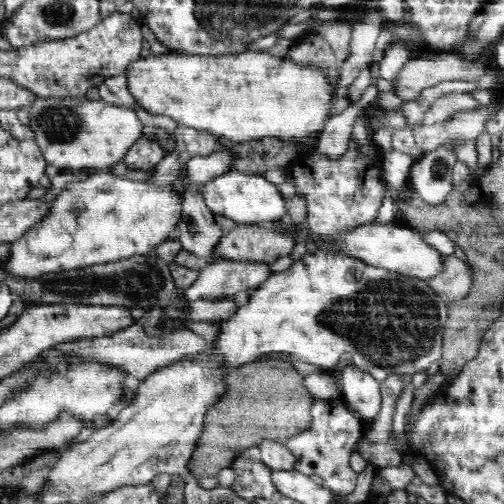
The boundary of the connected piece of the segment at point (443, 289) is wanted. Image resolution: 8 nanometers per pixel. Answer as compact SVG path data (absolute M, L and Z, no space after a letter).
M455 256L444 260L444 272L440 276L426 281L442 300L451 305L457 305L460 299L468 296L473 283L467 264Z

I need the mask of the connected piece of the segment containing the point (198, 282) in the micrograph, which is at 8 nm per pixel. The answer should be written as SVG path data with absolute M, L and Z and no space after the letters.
M224 259L203 266L197 279L183 290L183 302L220 302L222 298L238 294L242 290L253 291L272 276L270 265L270 261Z

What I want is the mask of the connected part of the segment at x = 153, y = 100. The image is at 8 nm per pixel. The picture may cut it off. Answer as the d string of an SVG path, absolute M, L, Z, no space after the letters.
M170 52L162 55L151 54L147 57L141 57L136 62L130 64L128 72L124 75L126 77L127 89L131 92L132 97L134 97L134 101L146 112L152 115L168 116L172 120L175 120L176 123L180 123L180 125L204 132L214 138L224 137L234 144L246 143L258 139L276 139L280 143L289 146L290 140L294 138L296 142L298 140L306 140L306 148L310 148L312 144L317 144L316 146L318 146L319 141L316 132L324 128L324 122L330 116L330 108L332 108L332 102L330 102L332 100L332 90L334 90L332 88L332 82L326 82L326 78L318 70L314 70L314 68L298 68L288 58L276 58L276 56L270 56L266 52L260 52L260 54L258 52L244 52L244 54L238 54L238 56L234 56L234 53L221 53L216 56L200 56L199 53L182 55L180 53L174 54Z

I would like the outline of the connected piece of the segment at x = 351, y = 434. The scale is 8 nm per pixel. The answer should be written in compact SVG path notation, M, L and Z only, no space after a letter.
M314 399L310 406L310 426L298 435L292 435L284 444L292 451L296 462L294 469L306 476L319 476L323 486L336 495L348 495L356 486L358 473L350 467L350 455L355 452L357 442L364 437L367 427L343 399Z

